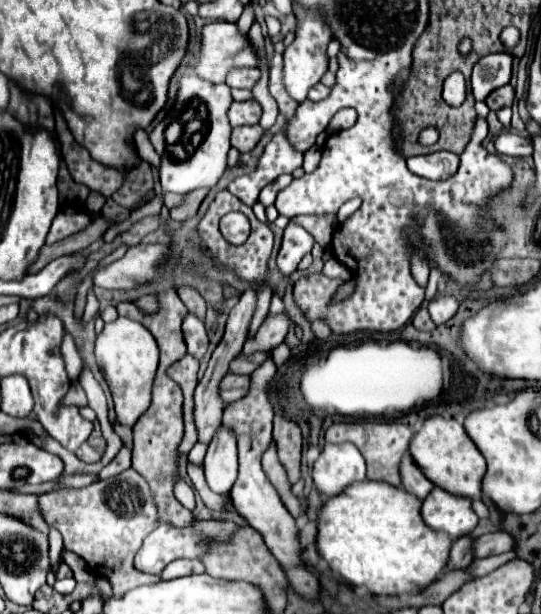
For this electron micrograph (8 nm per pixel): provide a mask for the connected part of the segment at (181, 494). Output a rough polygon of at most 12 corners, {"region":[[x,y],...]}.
{"region":[[184,479],[174,481],[174,497],[194,509],[194,491]]}

